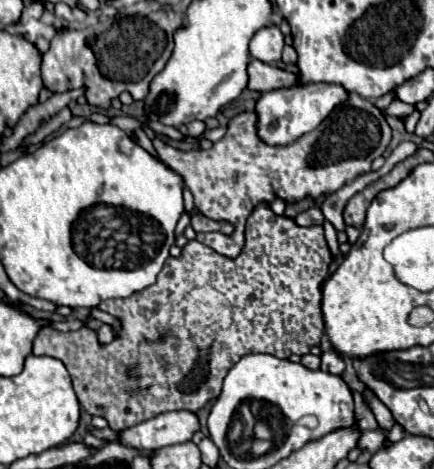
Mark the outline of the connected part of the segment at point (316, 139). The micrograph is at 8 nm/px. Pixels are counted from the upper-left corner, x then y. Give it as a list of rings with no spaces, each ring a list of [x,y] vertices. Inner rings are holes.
[[[352,93],[348,101],[338,105],[314,131],[290,145],[274,147],[264,143],[258,135],[256,119],[256,113],[232,117],[228,133],[208,151],[180,151],[166,145],[160,137],[152,139],[158,157],[184,177],[186,187],[194,195],[196,209],[208,219],[226,219],[236,227],[232,235],[198,233],[196,237],[200,243],[230,259],[236,259],[242,253],[246,219],[258,205],[270,205],[276,197],[286,203],[296,203],[306,197],[318,199],[338,191],[346,183],[368,173],[372,161],[386,151],[392,137],[386,117],[382,119],[382,111],[368,99],[360,99],[360,95]]]

